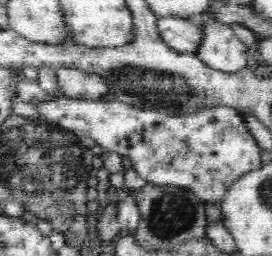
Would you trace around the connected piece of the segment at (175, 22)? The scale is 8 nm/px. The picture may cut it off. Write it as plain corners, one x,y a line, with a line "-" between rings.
179,16
158,18
157,26
162,40
175,51
195,53
201,45
203,29
188,19

